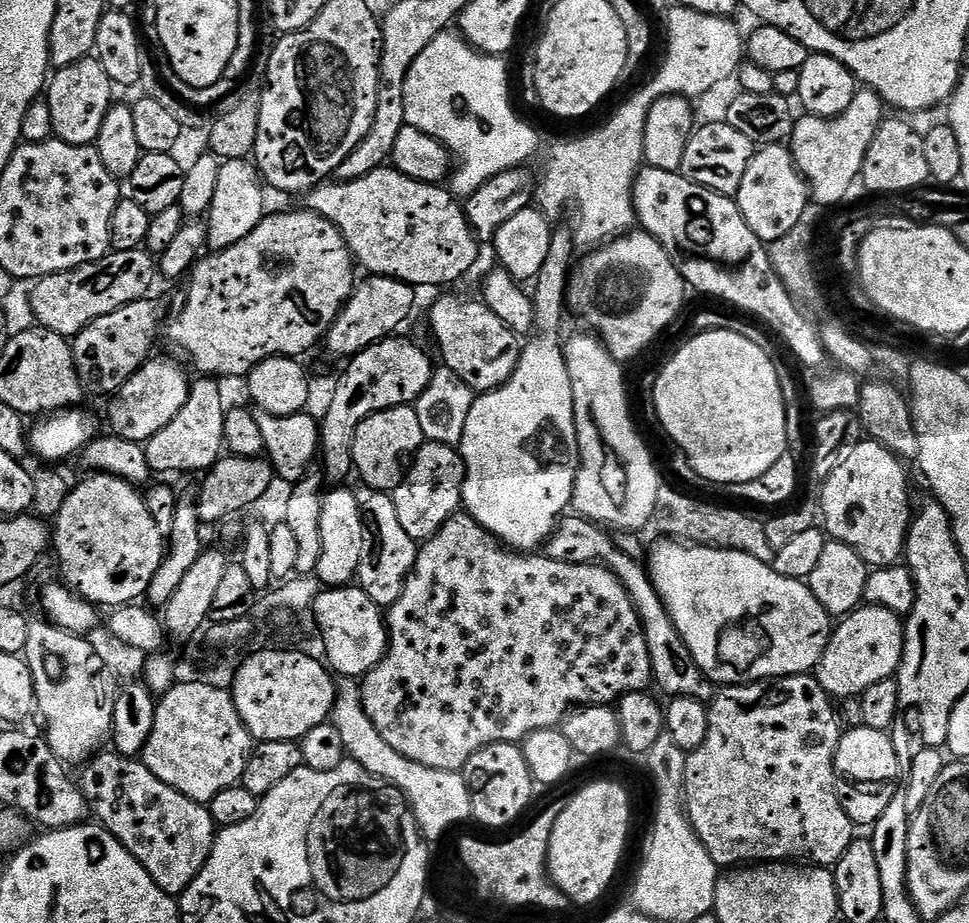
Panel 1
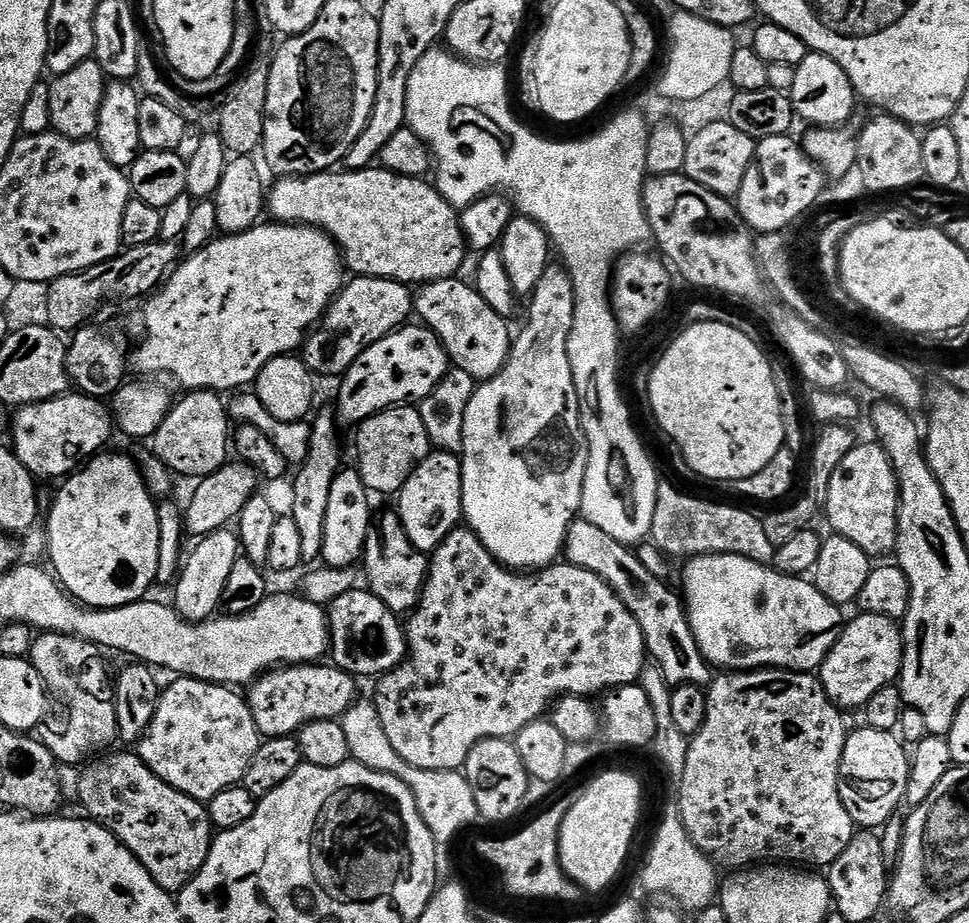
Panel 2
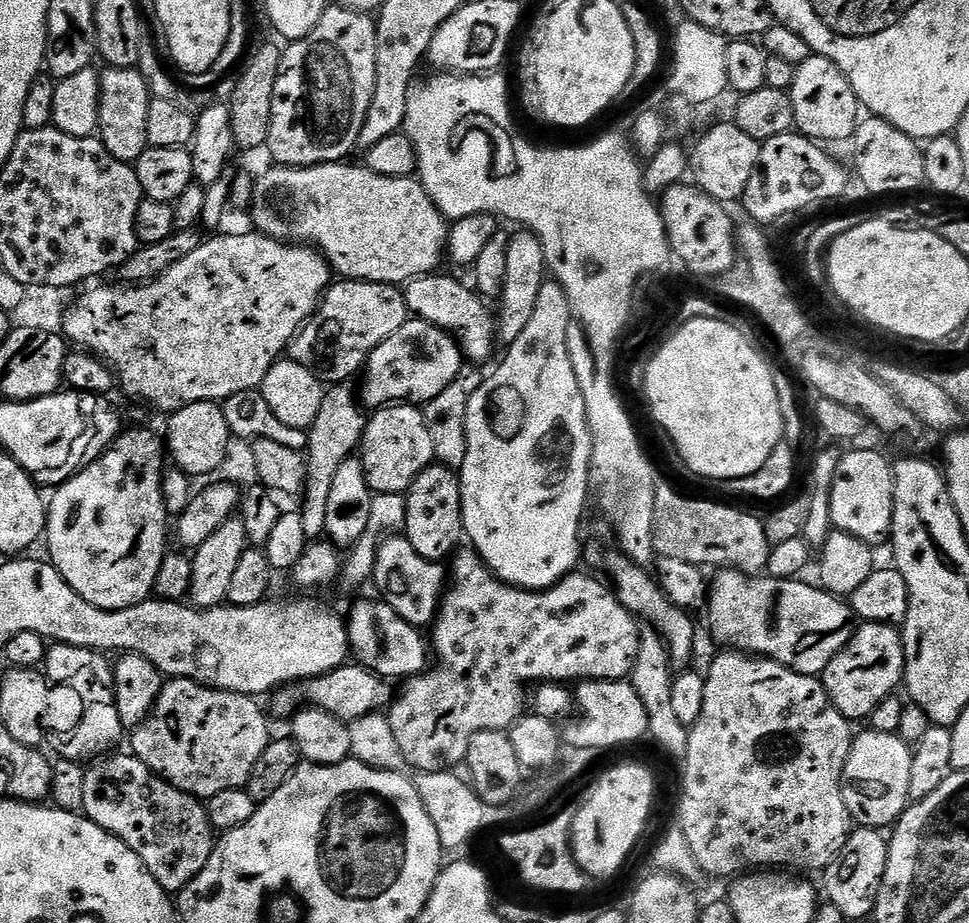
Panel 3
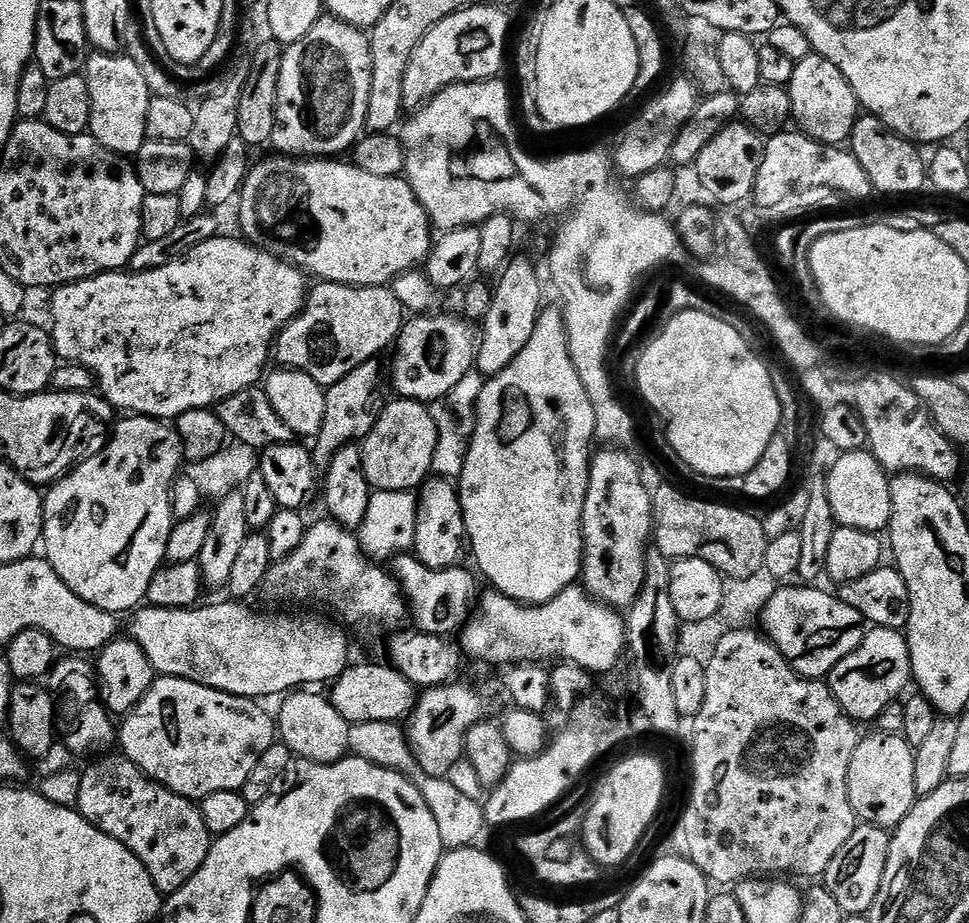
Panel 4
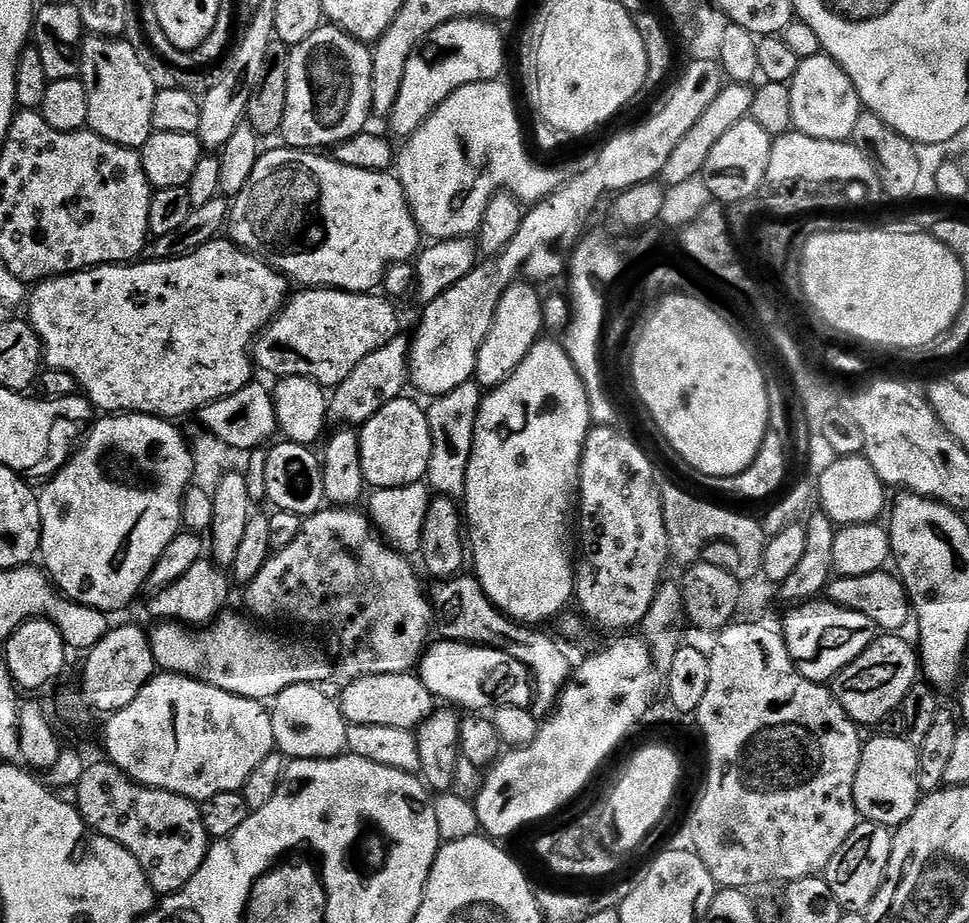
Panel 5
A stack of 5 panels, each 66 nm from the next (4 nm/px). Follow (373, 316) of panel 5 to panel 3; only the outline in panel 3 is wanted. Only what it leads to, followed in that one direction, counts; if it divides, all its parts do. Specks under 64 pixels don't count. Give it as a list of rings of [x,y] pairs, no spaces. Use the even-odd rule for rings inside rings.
[[[340,278],[324,293],[319,308],[297,332],[286,352],[291,360],[306,366],[306,370],[313,372],[325,385],[342,384],[351,381],[351,376],[356,371],[357,375],[367,365],[368,355],[382,342],[386,342],[386,338],[394,334],[394,330],[402,330],[402,326],[409,319],[410,311],[404,300],[404,293],[397,285]]]

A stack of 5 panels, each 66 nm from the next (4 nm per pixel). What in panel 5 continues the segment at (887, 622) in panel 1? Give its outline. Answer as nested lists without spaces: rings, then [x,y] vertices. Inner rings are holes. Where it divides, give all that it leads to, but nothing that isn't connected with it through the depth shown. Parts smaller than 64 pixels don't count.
[[[900,634],[877,635],[872,645],[836,675],[835,698],[857,726],[883,725],[888,715],[901,707],[910,689],[918,682],[922,672],[920,657],[917,649],[913,645],[911,648],[902,637]]]

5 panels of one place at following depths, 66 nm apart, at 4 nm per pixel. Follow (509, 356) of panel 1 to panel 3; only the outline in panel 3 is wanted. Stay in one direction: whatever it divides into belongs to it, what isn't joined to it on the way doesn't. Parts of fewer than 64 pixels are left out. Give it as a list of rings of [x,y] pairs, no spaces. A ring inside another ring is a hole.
[[[433,274],[431,276],[420,276],[408,282],[404,288],[404,300],[407,302],[409,311],[417,318],[430,322],[446,332],[449,332],[459,344],[460,350],[473,365],[483,365],[483,360],[488,360],[492,356],[492,351],[498,345],[498,320],[487,308],[485,301],[471,287],[468,288],[460,280],[454,280],[448,276]]]

